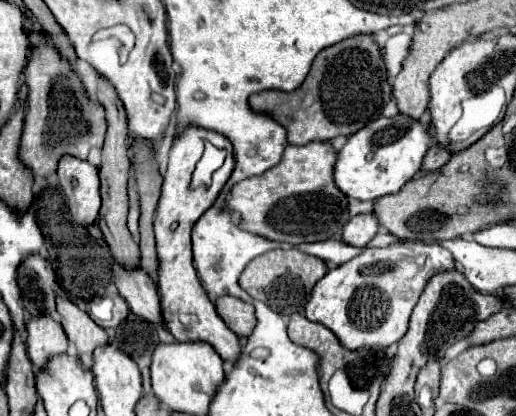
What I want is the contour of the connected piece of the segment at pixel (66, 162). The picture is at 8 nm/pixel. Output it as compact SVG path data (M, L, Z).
M64 156L58 166L60 186L68 200L72 220L82 228L94 224L100 210L98 170L86 160Z

